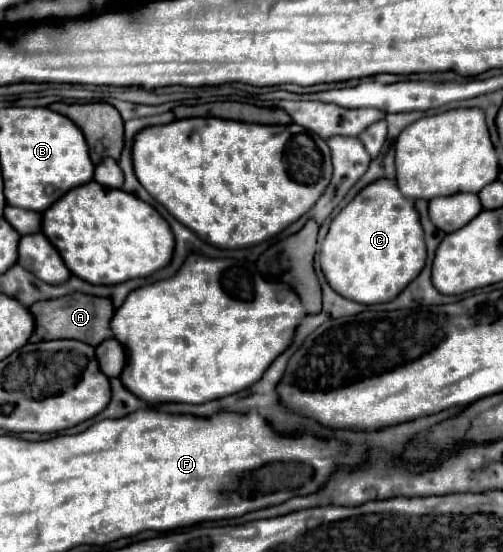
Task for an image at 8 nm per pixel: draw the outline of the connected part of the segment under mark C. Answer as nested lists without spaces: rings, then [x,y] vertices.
[[[389,178],[367,184],[335,216],[319,256],[321,270],[333,290],[361,304],[381,304],[397,298],[419,276],[425,260],[427,248],[415,200],[405,198],[397,182]]]

